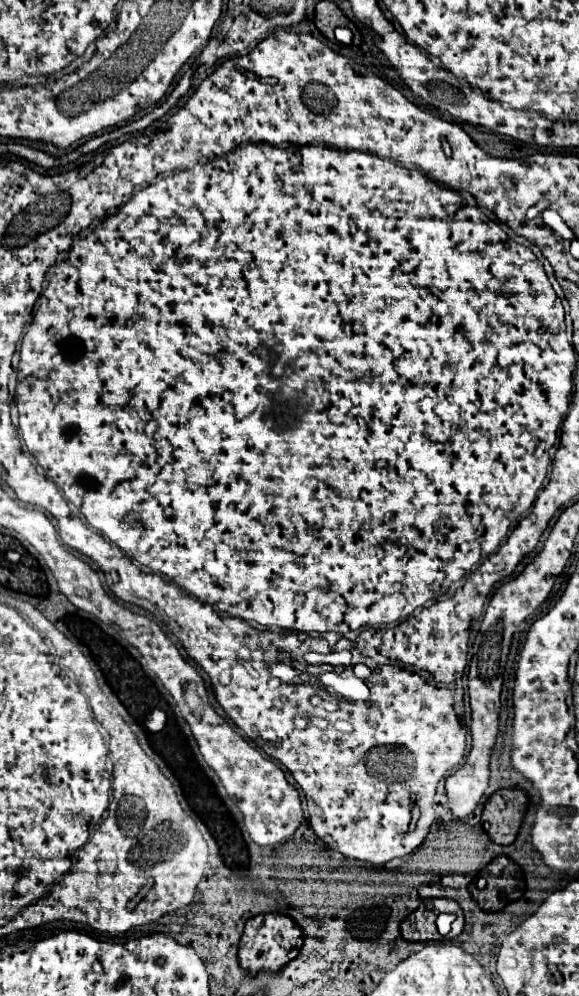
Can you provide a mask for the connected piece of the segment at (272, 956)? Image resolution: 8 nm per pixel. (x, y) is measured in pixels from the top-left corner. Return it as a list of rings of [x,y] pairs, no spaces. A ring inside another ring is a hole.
[[[279,912],[257,914],[249,918],[245,924],[245,932],[239,944],[239,962],[251,974],[257,974],[259,970],[279,970],[299,954],[301,946],[303,946],[303,930],[291,916]]]

